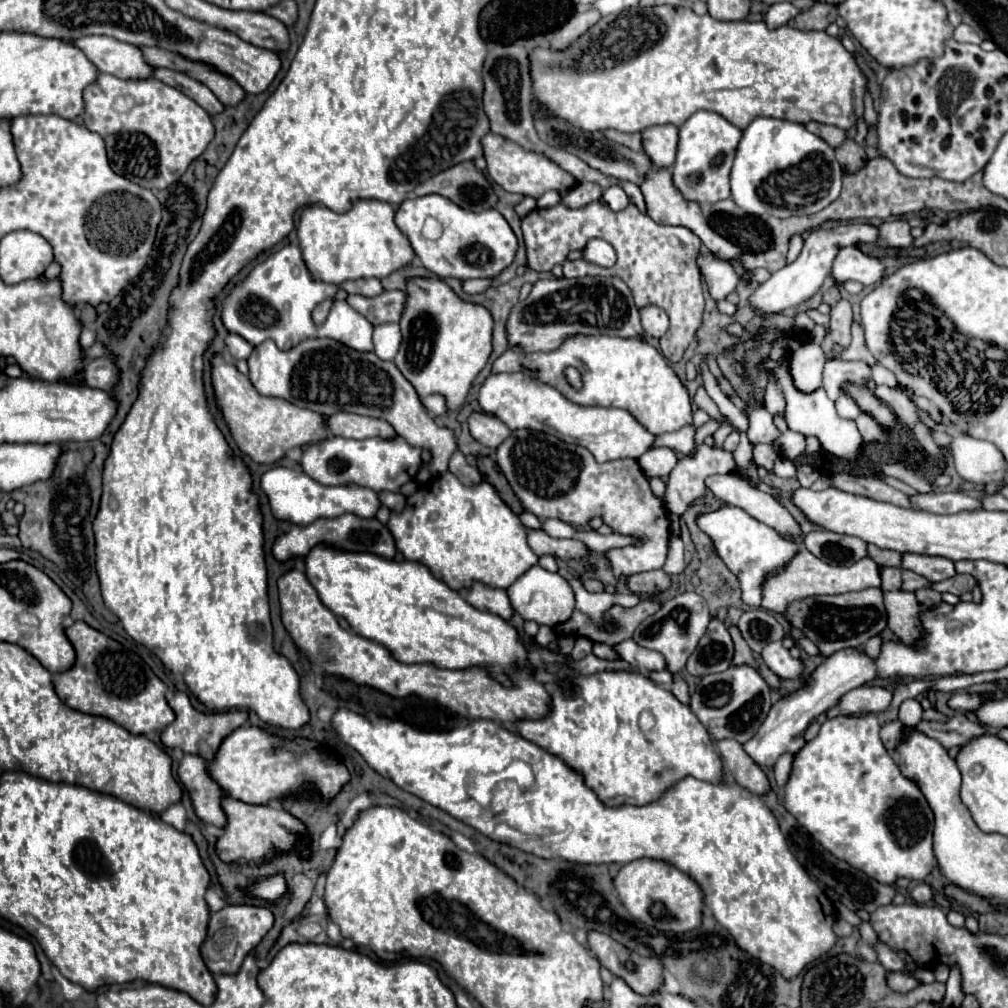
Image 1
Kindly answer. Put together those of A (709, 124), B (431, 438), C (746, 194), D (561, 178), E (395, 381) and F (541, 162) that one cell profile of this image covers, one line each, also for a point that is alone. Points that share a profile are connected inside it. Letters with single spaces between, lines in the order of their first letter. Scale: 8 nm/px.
A
B E
C
D F

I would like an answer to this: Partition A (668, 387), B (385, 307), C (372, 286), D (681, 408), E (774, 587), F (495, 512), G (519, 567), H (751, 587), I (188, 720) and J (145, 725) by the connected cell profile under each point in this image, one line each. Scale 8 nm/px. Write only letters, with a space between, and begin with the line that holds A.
A D
B
C
E
F G
H
I
J

